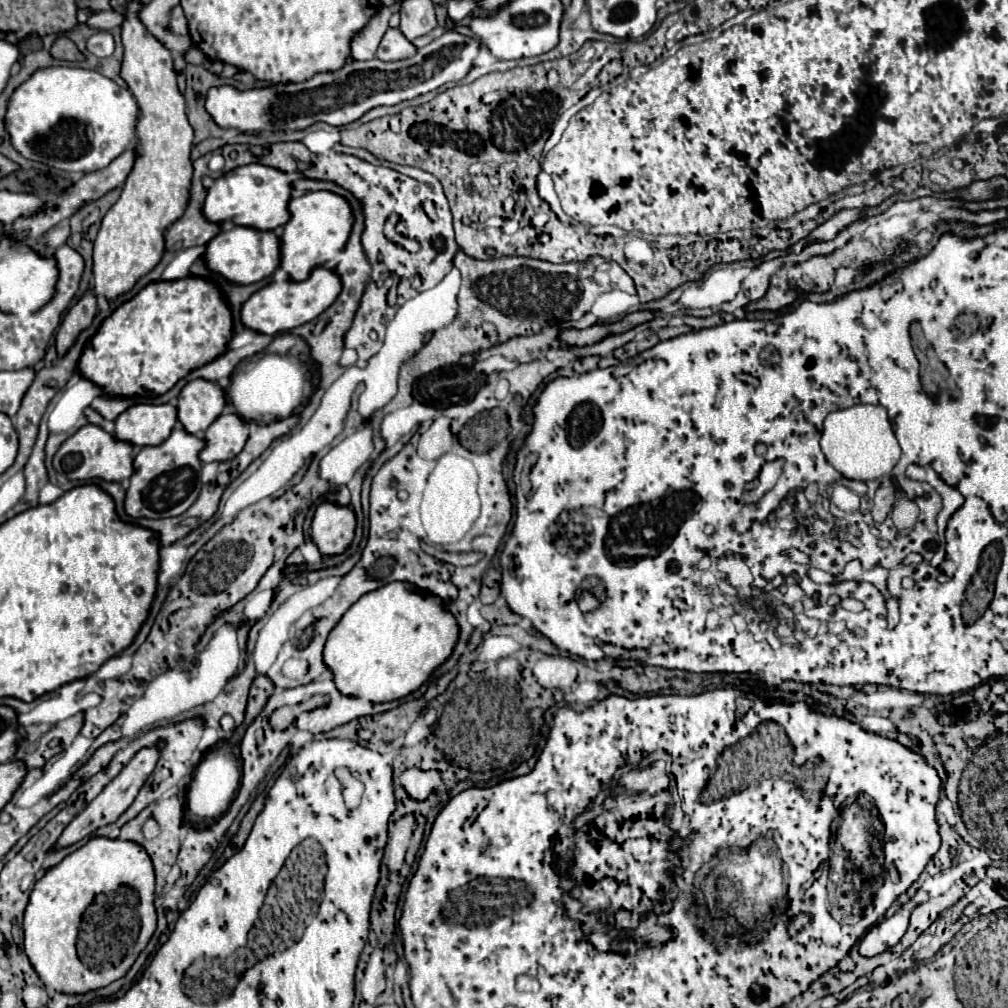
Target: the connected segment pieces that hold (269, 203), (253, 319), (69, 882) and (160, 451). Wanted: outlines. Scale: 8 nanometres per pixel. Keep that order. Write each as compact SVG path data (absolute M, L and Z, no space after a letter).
M247 164L235 168L223 176L219 176L213 186L207 190L203 202L203 216L213 224L233 222L237 226L255 228L263 232L271 232L283 224L287 224L287 204L291 194L291 180L285 172L275 168L267 168L263 164Z
M315 268L311 276L299 284L291 284L291 280L285 282L271 282L257 290L243 306L241 306L241 322L245 328L257 330L261 334L279 334L289 332L315 316L319 316L323 310L327 310L335 296L339 296L339 278L333 270L327 268Z
M93 836L85 846L65 856L57 866L49 868L45 876L35 882L22 922L23 944L24 953L29 956L45 986L67 994L83 994L107 986L97 984L101 982L97 980L97 974L91 972L79 960L79 956L75 956L75 928L80 927L83 913L95 896L99 892L107 892L107 888L115 888L115 884L131 884L131 888L139 888L139 924L143 924L143 928L139 928L137 952L141 952L157 926L153 908L155 872L151 858L141 844L133 840Z
M177 424L171 436L155 448L139 448L133 458L133 476L125 494L125 512L131 518L175 518L181 516L199 496L201 462L199 452L205 442L193 434L183 432Z

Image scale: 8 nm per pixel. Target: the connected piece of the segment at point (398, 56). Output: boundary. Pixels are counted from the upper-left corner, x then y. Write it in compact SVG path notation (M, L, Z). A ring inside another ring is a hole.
M389 28L377 48L377 58L383 62L403 60L413 54L415 54L415 46L397 28Z

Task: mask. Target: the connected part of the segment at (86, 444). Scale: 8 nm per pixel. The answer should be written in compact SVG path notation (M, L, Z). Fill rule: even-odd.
M87 424L79 428L71 438L67 438L53 456L53 468L57 474L67 480L105 480L105 482L123 482L131 476L131 444L115 444L115 438L101 430L99 426Z

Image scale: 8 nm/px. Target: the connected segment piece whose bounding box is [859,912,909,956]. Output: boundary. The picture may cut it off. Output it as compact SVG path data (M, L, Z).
M897 912L891 918L879 922L877 926L871 926L863 940L859 942L859 954L861 956L877 956L889 948L893 948L909 926L909 914Z

